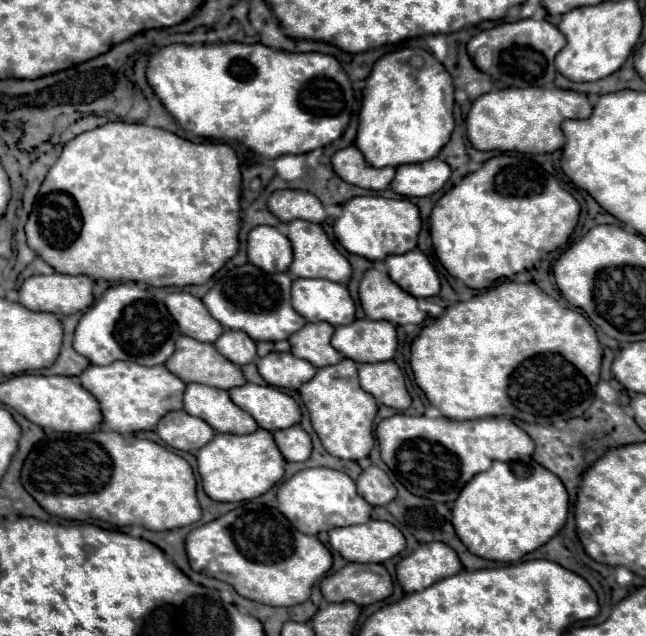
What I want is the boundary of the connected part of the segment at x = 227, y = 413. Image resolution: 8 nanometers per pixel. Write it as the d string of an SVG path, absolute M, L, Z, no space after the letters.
M188 384L184 392L184 410L206 420L216 432L252 434L258 430L256 420L242 408L236 408L226 390L214 386Z

